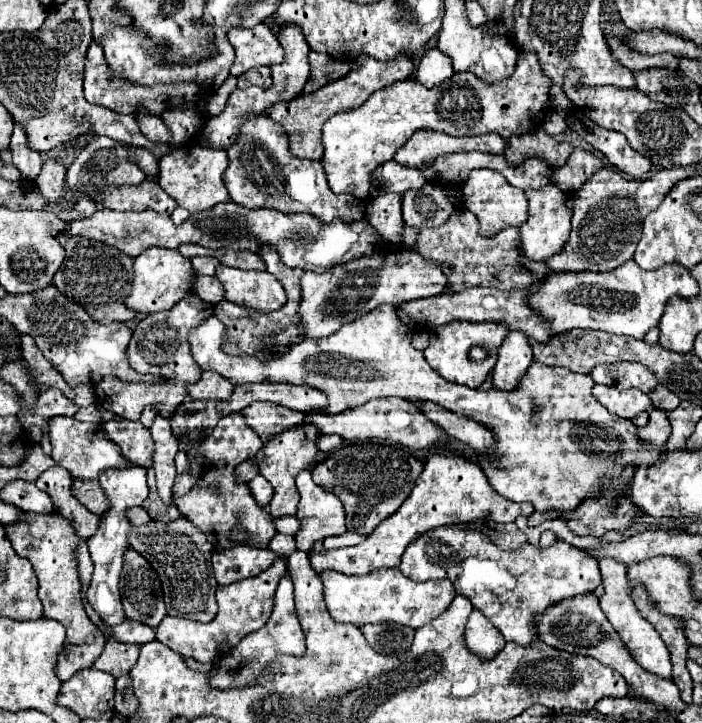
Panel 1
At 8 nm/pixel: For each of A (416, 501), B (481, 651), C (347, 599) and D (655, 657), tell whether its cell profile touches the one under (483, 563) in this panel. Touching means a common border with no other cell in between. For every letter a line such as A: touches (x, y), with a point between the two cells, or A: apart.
A: touches (418, 537)
B: touches (491, 623)
C: touches (429, 579)
D: touches (600, 573)

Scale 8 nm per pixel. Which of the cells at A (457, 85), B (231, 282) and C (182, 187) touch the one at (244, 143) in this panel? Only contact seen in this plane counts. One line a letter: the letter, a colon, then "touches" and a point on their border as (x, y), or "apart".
A: touches (334, 191)
B: apart
C: touches (223, 174)

